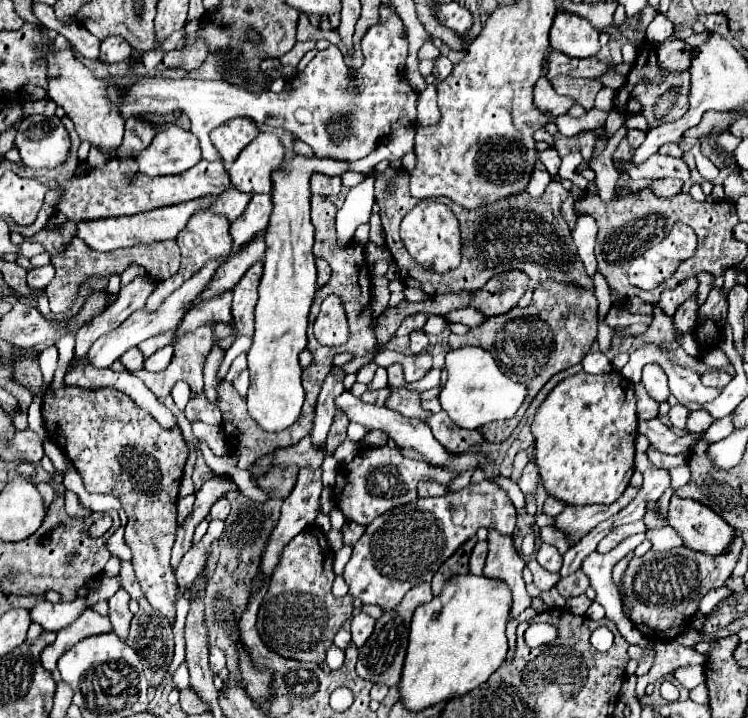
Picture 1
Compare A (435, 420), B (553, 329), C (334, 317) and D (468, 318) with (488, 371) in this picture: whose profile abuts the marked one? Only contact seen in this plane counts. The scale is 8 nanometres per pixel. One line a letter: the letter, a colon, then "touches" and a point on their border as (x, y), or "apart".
A: touches (455, 424)
B: touches (494, 360)
C: apart
D: apart

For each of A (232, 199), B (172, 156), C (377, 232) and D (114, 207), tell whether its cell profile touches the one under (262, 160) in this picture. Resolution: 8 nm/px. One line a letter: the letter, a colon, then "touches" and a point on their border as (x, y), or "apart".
A: touches (241, 191)
B: apart
C: apart
D: touches (228, 176)

